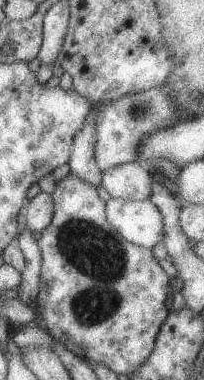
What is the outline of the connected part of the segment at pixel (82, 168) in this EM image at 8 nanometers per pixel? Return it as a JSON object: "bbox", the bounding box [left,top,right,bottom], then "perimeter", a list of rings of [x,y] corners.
{"bbox":[68,104,101,188],"perimeter":[[[92,104],[93,109],[88,113],[83,127],[74,137],[71,146],[68,166],[70,174],[80,179],[83,183],[96,188],[101,184],[101,172],[98,170],[93,157],[94,146],[94,121],[95,109],[100,104]]]}

